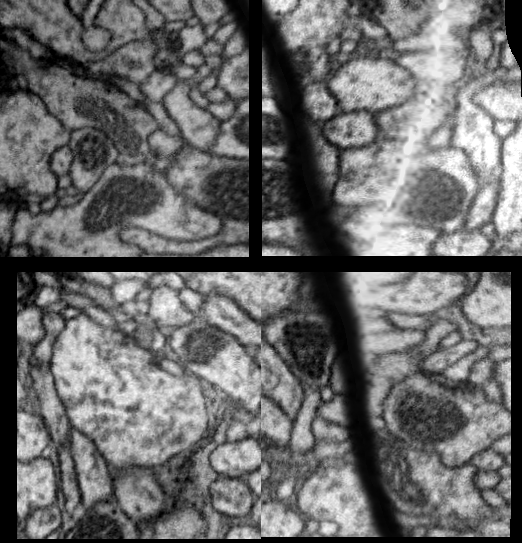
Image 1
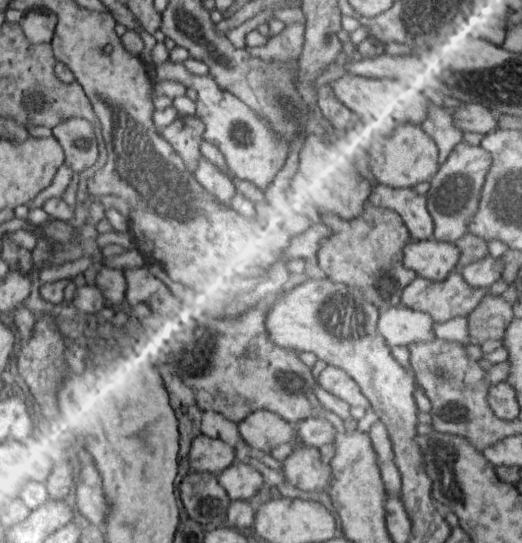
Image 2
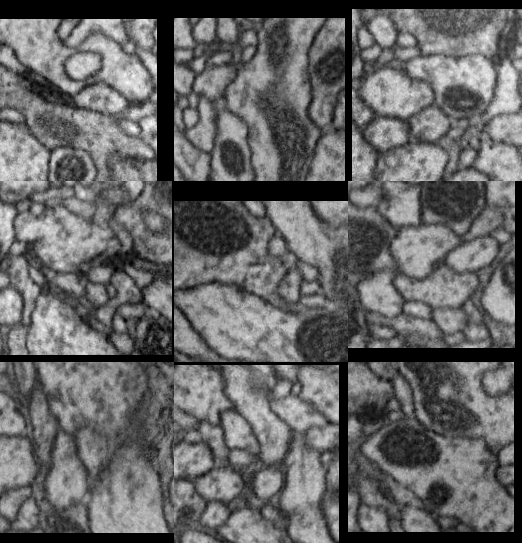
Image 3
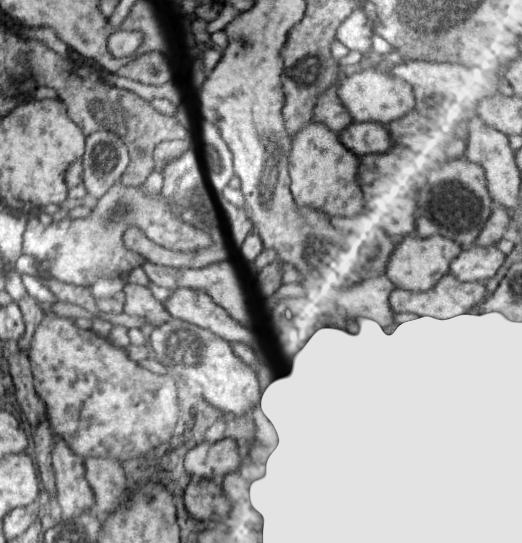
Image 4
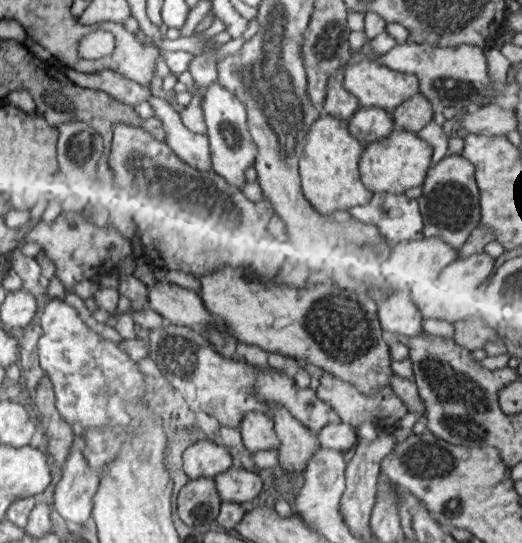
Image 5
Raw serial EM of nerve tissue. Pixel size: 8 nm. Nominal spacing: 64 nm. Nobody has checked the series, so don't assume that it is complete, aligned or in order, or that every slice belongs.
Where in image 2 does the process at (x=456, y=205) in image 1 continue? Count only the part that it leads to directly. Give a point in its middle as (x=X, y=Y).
(x=454, y=196)

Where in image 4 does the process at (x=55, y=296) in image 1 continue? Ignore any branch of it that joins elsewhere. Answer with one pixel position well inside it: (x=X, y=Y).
(x=14, y=287)

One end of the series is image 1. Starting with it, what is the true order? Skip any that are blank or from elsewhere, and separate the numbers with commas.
1, 4, 3, 5, 2

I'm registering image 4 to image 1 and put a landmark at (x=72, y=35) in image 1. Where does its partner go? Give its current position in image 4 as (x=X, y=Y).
(x=96, y=39)

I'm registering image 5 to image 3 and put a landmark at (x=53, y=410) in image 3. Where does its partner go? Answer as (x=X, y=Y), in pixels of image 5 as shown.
(x=62, y=421)

